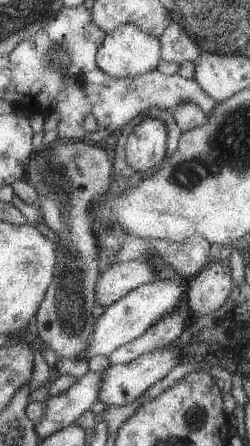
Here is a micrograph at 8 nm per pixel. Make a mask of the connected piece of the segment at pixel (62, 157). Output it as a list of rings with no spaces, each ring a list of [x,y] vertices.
[[[57,140],[49,146],[44,146],[41,151],[36,151],[33,157],[30,157],[29,165],[30,170],[24,180],[38,192],[39,200],[35,205],[43,211],[45,225],[58,236],[58,241],[54,243],[55,253],[57,253],[56,276],[36,315],[35,327],[42,342],[56,354],[57,360],[84,360],[87,357],[89,342],[97,323],[92,312],[98,305],[96,288],[99,273],[103,270],[96,262],[99,250],[96,249],[96,241],[94,241],[96,235],[92,235],[92,229],[90,229],[92,217],[88,215],[88,209],[90,209],[92,201],[97,204],[97,200],[101,196],[104,197],[108,191],[114,161],[108,157],[108,151],[104,151],[98,145],[88,145],[79,140]]]

